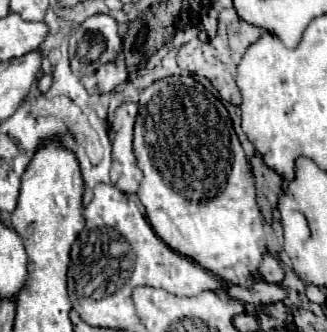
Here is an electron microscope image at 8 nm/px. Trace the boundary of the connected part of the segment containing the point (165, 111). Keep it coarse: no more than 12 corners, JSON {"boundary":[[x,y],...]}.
{"boundary":[[139,97],[137,197],[173,251],[251,289],[267,255],[225,105]]}

